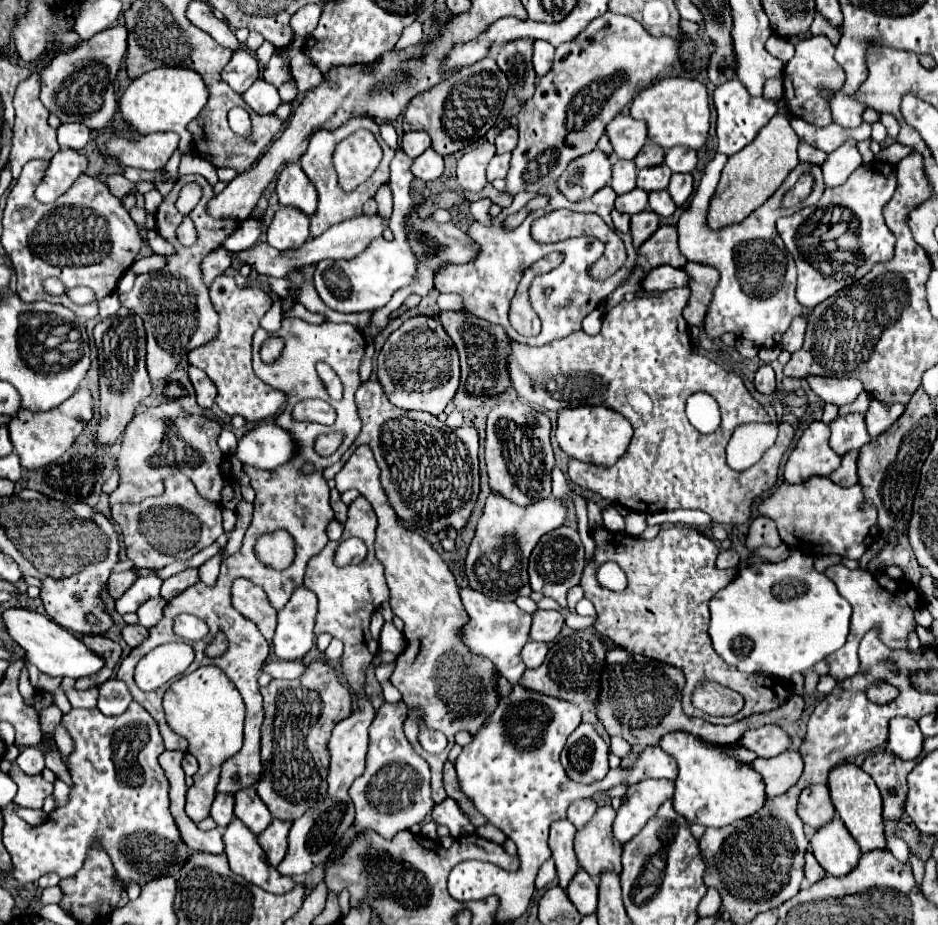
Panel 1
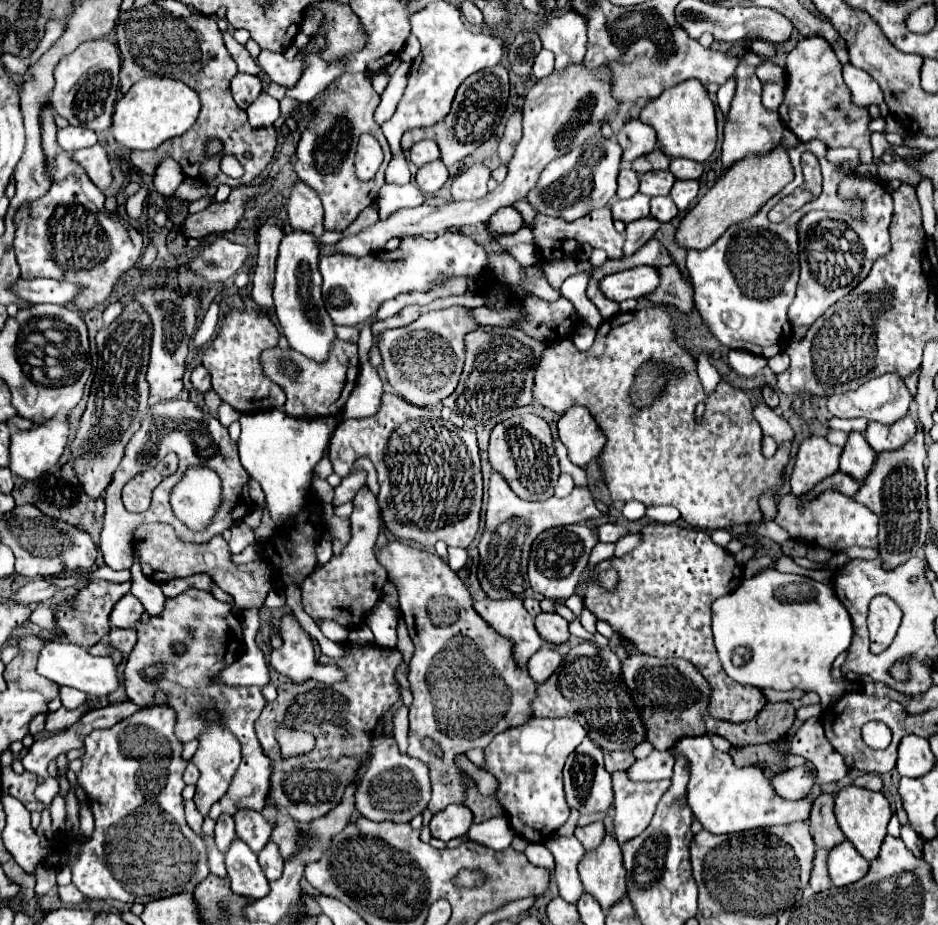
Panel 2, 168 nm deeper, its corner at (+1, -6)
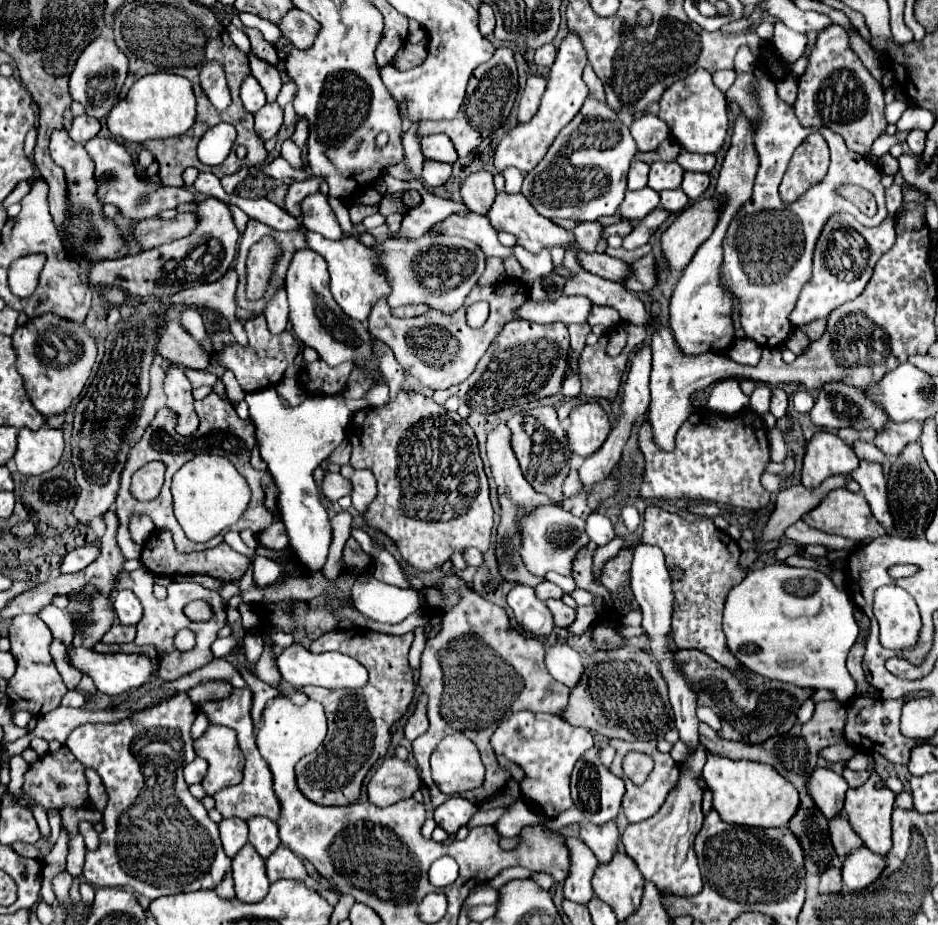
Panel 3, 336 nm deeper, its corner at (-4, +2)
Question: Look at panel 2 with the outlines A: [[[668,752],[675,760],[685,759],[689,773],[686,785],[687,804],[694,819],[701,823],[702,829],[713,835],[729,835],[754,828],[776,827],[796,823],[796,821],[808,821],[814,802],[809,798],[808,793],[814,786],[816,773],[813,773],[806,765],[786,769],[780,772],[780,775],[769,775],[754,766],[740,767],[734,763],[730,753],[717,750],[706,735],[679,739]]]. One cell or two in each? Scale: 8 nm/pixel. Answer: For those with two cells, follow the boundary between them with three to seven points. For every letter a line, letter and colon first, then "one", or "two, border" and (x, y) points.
A: two, border (769, 775), (768, 780), (772, 789), (784, 799), (795, 800), (805, 795), (807, 796)

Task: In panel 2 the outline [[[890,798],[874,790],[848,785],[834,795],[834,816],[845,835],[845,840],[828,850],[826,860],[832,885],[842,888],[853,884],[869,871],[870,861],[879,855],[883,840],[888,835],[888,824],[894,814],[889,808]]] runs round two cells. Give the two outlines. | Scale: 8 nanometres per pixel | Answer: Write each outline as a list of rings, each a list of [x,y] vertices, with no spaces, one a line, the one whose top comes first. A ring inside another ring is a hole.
[[[848,785],[834,795],[834,816],[845,835],[845,839],[853,844],[857,852],[868,859],[874,860],[879,855],[883,840],[888,835],[888,824],[894,814],[889,808],[890,798],[874,790],[857,785]]]
[[[847,839],[828,850],[826,864],[832,885],[836,888],[853,884],[870,868],[870,861],[863,858]]]

